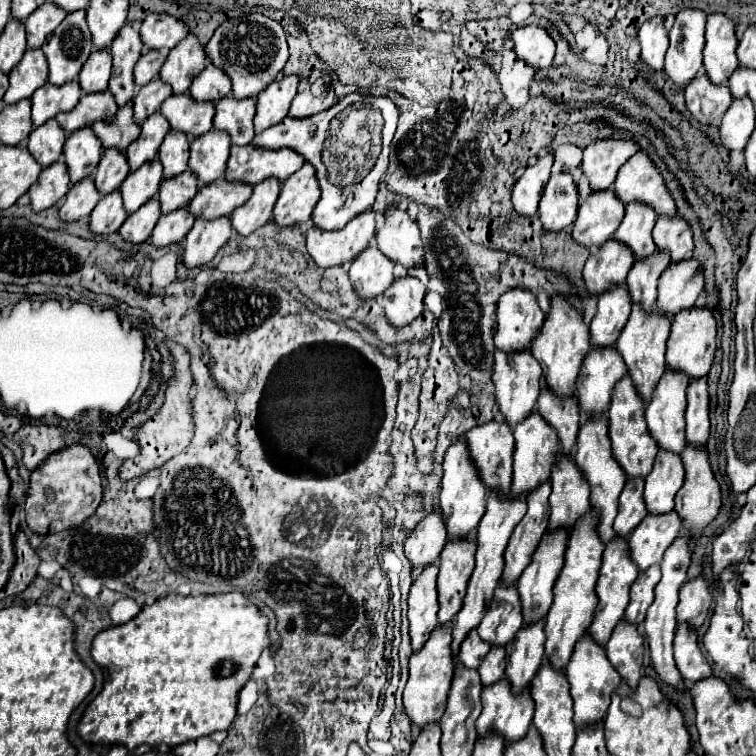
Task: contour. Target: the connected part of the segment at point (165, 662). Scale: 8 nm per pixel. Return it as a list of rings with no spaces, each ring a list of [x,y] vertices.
[[[230,591],[230,593],[220,593],[220,595],[186,595],[186,597],[172,593],[172,595],[156,599],[152,605],[144,605],[142,611],[132,621],[100,631],[92,641],[90,655],[100,665],[104,667],[113,665],[118,669],[112,675],[112,679],[102,687],[98,697],[86,707],[82,719],[78,721],[76,731],[78,731],[80,739],[86,741],[86,743],[92,743],[92,745],[122,745],[128,751],[132,751],[140,745],[148,745],[152,749],[156,749],[160,745],[174,747],[174,745],[180,745],[180,743],[186,743],[186,741],[194,741],[194,739],[212,735],[216,731],[226,731],[232,725],[234,717],[236,717],[236,695],[238,695],[238,691],[250,679],[250,673],[252,673],[260,653],[270,645],[266,629],[268,629],[268,619],[258,611],[258,607],[252,605],[240,591]]]

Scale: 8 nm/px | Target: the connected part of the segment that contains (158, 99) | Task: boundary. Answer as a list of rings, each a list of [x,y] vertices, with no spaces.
[[[154,79],[152,83],[148,83],[148,87],[142,87],[134,97],[134,121],[142,123],[144,119],[148,119],[170,95],[172,89],[168,89],[166,83],[160,83],[160,79]]]

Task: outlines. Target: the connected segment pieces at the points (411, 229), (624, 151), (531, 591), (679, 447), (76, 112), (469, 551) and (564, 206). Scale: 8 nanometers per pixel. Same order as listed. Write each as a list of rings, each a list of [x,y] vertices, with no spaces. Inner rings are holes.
[[[390,207],[386,213],[386,225],[376,233],[376,247],[394,263],[410,267],[424,267],[424,241],[420,239],[420,229],[410,221],[408,213]]]
[[[600,141],[584,149],[582,173],[590,181],[592,191],[606,191],[612,187],[618,169],[634,155],[638,147],[632,141]]]
[[[556,535],[556,539],[542,539],[540,547],[536,549],[536,555],[532,555],[532,563],[524,569],[524,575],[518,579],[516,589],[522,603],[522,615],[524,615],[524,627],[542,621],[548,615],[548,609],[552,607],[554,599],[554,583],[564,567],[564,551],[566,551],[566,539],[564,535]]]
[[[664,375],[656,385],[656,395],[652,395],[652,403],[646,407],[646,425],[648,433],[656,441],[660,451],[682,453],[684,451],[684,395],[686,395],[688,379],[680,379],[680,375]]]
[[[102,91],[96,95],[82,95],[78,105],[68,113],[56,115],[56,121],[66,133],[74,133],[78,129],[90,127],[94,121],[110,121],[116,111],[118,107],[110,91]]]
[[[468,539],[468,543],[446,543],[444,551],[440,553],[440,559],[436,561],[440,569],[436,581],[440,599],[438,627],[452,623],[462,607],[462,599],[466,595],[466,583],[474,569],[474,553],[476,553],[476,541]]]
[[[568,173],[550,177],[540,199],[540,221],[550,233],[566,231],[578,215],[578,189]]]

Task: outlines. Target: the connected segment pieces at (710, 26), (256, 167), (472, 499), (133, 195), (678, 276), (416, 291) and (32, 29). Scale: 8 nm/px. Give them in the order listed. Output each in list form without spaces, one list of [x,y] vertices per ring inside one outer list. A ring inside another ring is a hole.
[[[710,15],[706,23],[706,47],[704,55],[704,73],[714,83],[728,83],[728,77],[738,69],[736,59],[736,35],[734,23],[726,15]]]
[[[244,145],[230,149],[230,159],[226,165],[226,181],[238,181],[254,187],[270,177],[276,177],[280,183],[284,183],[284,179],[294,175],[304,165],[304,159],[288,149],[256,151],[252,145]]]
[[[460,439],[446,451],[442,491],[440,491],[440,513],[446,523],[448,541],[468,539],[476,531],[484,515],[484,507],[486,507],[486,491],[484,487],[480,487],[480,479],[476,479],[476,471],[472,471],[472,463],[468,463],[468,451],[464,451],[464,439]]]
[[[154,159],[152,163],[144,163],[144,167],[140,167],[140,171],[130,173],[120,187],[120,195],[124,199],[126,213],[132,215],[144,203],[154,199],[158,195],[160,183],[162,183],[162,167],[160,167],[158,159]]]
[[[690,259],[676,267],[668,267],[658,283],[656,309],[666,317],[674,317],[684,309],[692,309],[702,289],[704,277],[696,261]]]
[[[402,277],[392,283],[392,287],[382,295],[382,305],[386,319],[392,327],[402,329],[422,315],[422,299],[426,287],[416,277]]]
[[[44,3],[44,7],[40,7],[40,11],[34,11],[28,19],[26,19],[26,39],[28,39],[28,49],[40,49],[42,43],[46,41],[46,37],[62,23],[62,19],[66,17],[64,11],[60,11],[58,7],[52,7],[52,3]]]

